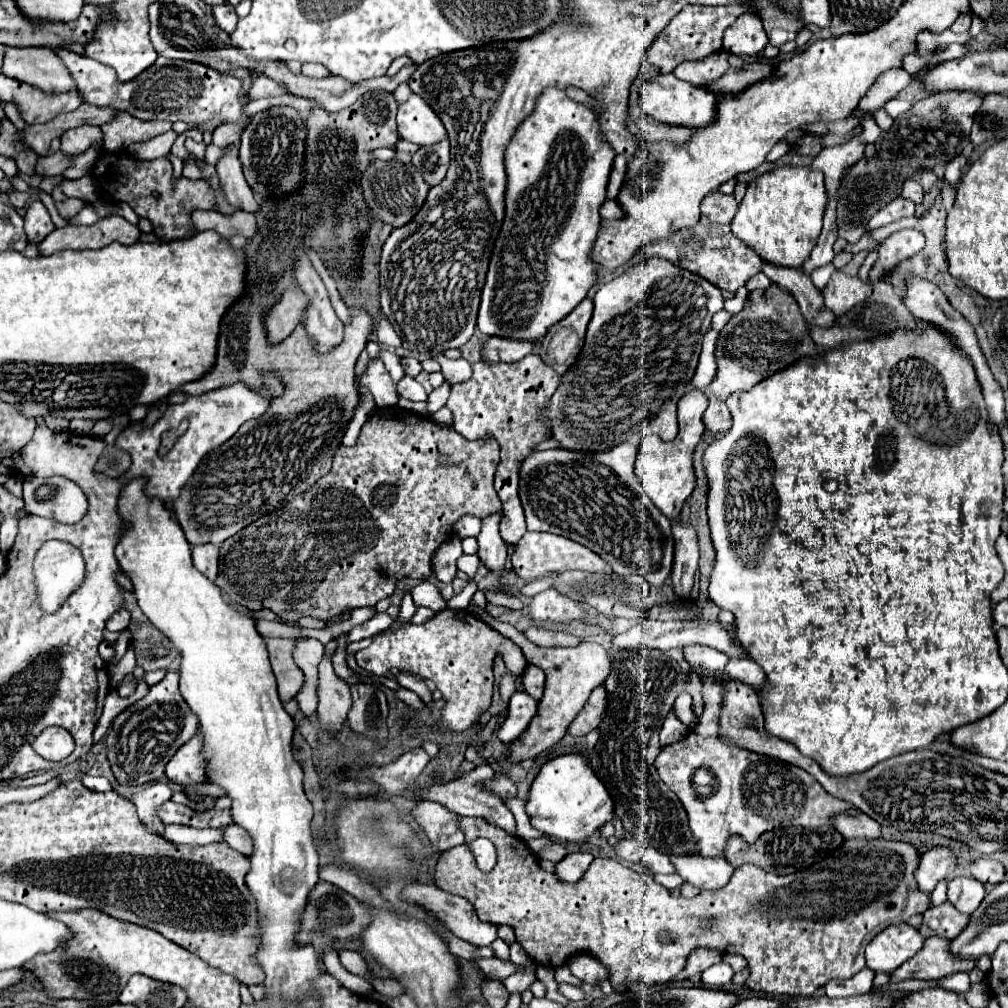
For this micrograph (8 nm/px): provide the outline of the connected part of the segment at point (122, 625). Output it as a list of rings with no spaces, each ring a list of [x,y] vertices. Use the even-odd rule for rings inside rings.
[[[120,610],[116,616],[112,616],[112,620],[108,620],[106,628],[110,632],[122,632],[122,630],[128,628],[128,624],[130,624],[130,612],[128,610]]]

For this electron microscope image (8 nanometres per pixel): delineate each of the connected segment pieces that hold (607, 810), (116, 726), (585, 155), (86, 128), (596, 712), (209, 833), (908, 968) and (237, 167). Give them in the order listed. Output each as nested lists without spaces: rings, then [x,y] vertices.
[[[578,754],[558,756],[540,768],[528,794],[526,814],[538,832],[562,844],[582,844],[604,822],[614,818],[612,798],[608,796],[608,790],[604,784],[600,784],[600,780],[596,780],[596,774],[592,768],[588,768],[588,762]]]
[[[168,672],[162,682],[114,718],[108,734],[108,760],[116,780],[124,786],[140,786],[164,778],[166,762],[176,750],[196,734],[196,716],[188,712],[178,692],[178,672]]]
[[[544,88],[534,110],[522,120],[504,152],[506,216],[492,248],[492,258],[482,288],[478,328],[490,336],[540,340],[552,324],[570,314],[596,284],[596,264],[590,258],[600,230],[600,206],[608,200],[606,186],[616,152],[602,136],[598,116],[574,104],[564,90]]]
[[[84,124],[78,128],[66,130],[60,140],[62,140],[60,150],[68,152],[68,154],[82,154],[90,146],[90,142],[86,144],[86,140],[98,140],[98,144],[102,144],[102,132],[98,126]]]
[[[600,686],[598,690],[592,692],[590,700],[586,702],[586,706],[580,710],[580,714],[570,724],[568,734],[586,736],[594,728],[598,728],[602,714],[604,714],[604,686]]]
[[[168,824],[164,828],[164,838],[176,844],[212,844],[220,842],[220,830],[214,828],[192,828],[182,824]]]
[[[938,936],[926,938],[922,950],[890,974],[890,984],[898,984],[908,978],[938,980],[948,974],[972,970],[972,960],[952,960],[952,956],[948,956],[948,944],[950,940],[940,940]]]
[[[232,144],[230,150],[218,160],[216,164],[220,186],[224,192],[224,198],[234,210],[244,210],[253,213],[256,210],[256,198],[252,188],[246,184],[246,178],[242,174],[242,164],[238,160],[238,146]]]

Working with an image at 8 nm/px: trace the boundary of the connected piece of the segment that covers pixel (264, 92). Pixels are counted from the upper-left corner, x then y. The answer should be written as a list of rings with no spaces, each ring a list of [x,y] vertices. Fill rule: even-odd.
[[[262,76],[262,78],[254,78],[254,84],[250,88],[250,96],[252,98],[266,98],[266,96],[280,96],[284,94],[286,88],[280,82],[272,82],[270,78]]]

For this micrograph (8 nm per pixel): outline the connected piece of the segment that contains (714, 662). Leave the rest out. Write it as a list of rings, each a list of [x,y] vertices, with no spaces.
[[[704,646],[684,648],[684,658],[694,666],[702,666],[706,670],[718,670],[718,672],[724,672],[724,664],[728,662],[728,656],[716,652],[714,648],[704,648]]]

